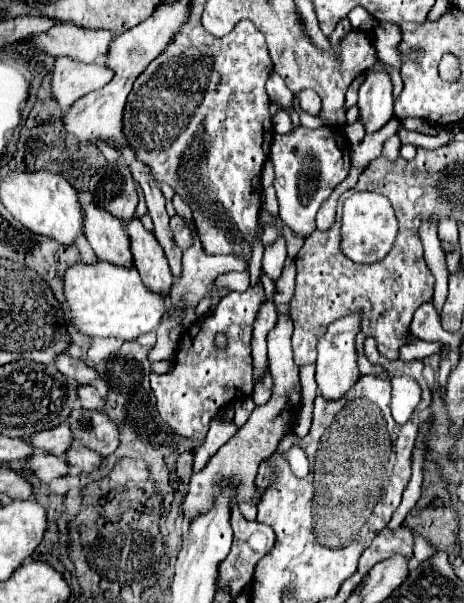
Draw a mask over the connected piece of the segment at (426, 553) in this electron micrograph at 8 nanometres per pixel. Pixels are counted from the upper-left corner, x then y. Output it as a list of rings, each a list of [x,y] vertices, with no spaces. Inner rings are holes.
[[[412,533],[414,545],[414,558],[415,562],[422,563],[424,559],[430,559],[434,555],[434,551],[430,549],[430,545],[424,541],[424,537],[420,537],[418,533]]]

